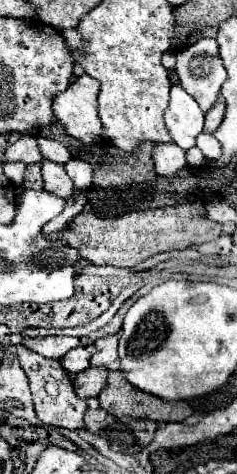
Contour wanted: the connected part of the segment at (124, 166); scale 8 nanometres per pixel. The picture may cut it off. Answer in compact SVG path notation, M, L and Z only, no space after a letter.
M51 123L51 125L43 127L43 129L39 129L37 133L43 135L43 137L61 141L71 151L71 157L83 159L83 161L91 163L93 165L93 185L97 185L97 187L117 187L117 185L145 183L145 181L153 181L155 179L155 167L153 167L153 159L151 159L153 143L141 143L135 151L131 151L131 155L127 155L127 151L119 151L117 147L113 147L107 141L89 143L89 145L79 143L79 139L71 139L71 135L67 135L63 131L63 125L61 123Z

